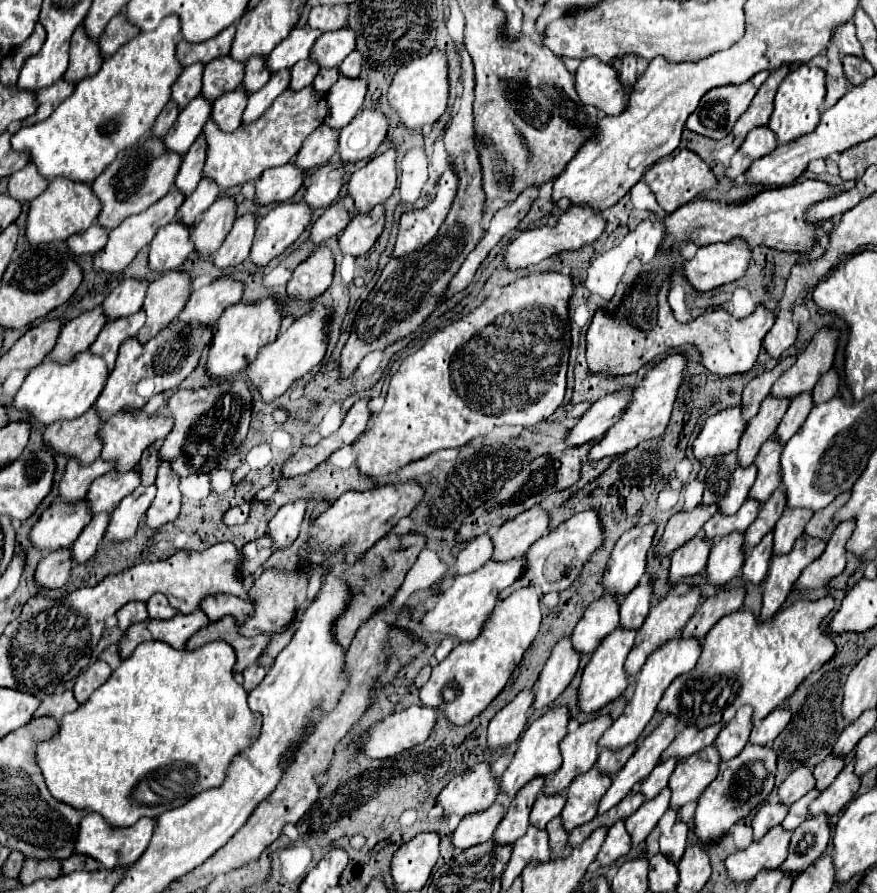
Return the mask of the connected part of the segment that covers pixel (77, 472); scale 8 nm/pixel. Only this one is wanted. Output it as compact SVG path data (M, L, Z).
M97 458L93 460L93 464L79 464L79 460L69 460L65 476L59 484L59 496L65 502L77 502L85 496L85 492L89 490L89 484L99 478L101 474L109 472L113 468L113 464L105 464L105 460Z

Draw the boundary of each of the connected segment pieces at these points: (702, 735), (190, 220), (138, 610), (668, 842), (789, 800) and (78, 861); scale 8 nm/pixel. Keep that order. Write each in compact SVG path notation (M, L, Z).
M713 724L713 726L701 728L701 730L699 728L683 728L675 736L675 740L667 746L667 750L663 752L663 760L669 759L671 756L677 756L679 760L683 760L689 758L691 754L695 754L695 752L711 746L723 726L725 724L721 724L721 726Z
M201 178L195 192L181 204L181 208L177 212L177 218L181 222L185 222L187 226L195 224L199 214L203 214L215 202L217 196L219 196L217 184L213 184L213 180L209 180L209 178Z
M129 602L129 604L125 604L119 612L117 612L117 616L119 616L119 628L125 632L131 624L137 624L137 622L143 622L143 620L147 620L149 616L147 616L147 608L145 608L145 604L143 602Z
M677 820L671 828L671 836L659 838L661 854L665 854L671 862L679 862L685 852L685 842L687 842L687 824Z
M801 766L797 770L793 770L785 782L779 786L779 800L787 806L793 804L793 800L799 800L801 796L805 796L811 788L815 788L815 778L811 768Z
M71 856L71 858L67 858L67 860L63 860L63 868L61 868L61 872L63 874L71 874L71 872L75 872L75 870L87 870L87 872L93 872L93 870L99 870L97 868L99 864L93 860L93 858L87 858L87 856Z

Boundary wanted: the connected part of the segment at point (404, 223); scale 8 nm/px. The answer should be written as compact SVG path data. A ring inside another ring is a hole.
M449 166L439 180L439 190L437 190L435 200L429 206L425 206L423 210L413 210L413 212L407 212L401 216L399 236L395 242L393 256L399 258L403 254L419 250L435 238L439 226L443 224L443 220L451 208L455 190L457 190L457 174Z

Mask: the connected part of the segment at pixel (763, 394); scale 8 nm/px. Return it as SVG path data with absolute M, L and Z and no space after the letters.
M795 356L781 358L779 364L777 364L773 370L755 376L755 378L745 386L745 390L743 390L743 418L745 418L745 420L751 420L751 418L759 412L759 406L761 406L761 402L769 396L773 382L775 382L793 362L795 362Z

